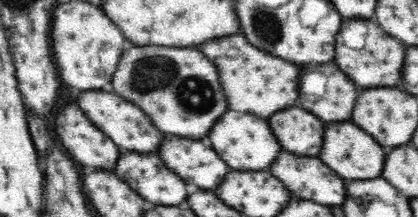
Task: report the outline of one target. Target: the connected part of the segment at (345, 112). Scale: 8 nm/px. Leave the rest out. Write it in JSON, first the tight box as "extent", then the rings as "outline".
{"extent":[302,62,358,120],"outline":[[[330,62],[324,66],[324,76],[328,78],[328,88],[324,92],[324,104],[302,104],[302,108],[318,114],[322,120],[348,120],[352,118],[354,104],[358,98],[356,84],[340,72],[340,68]]]}

